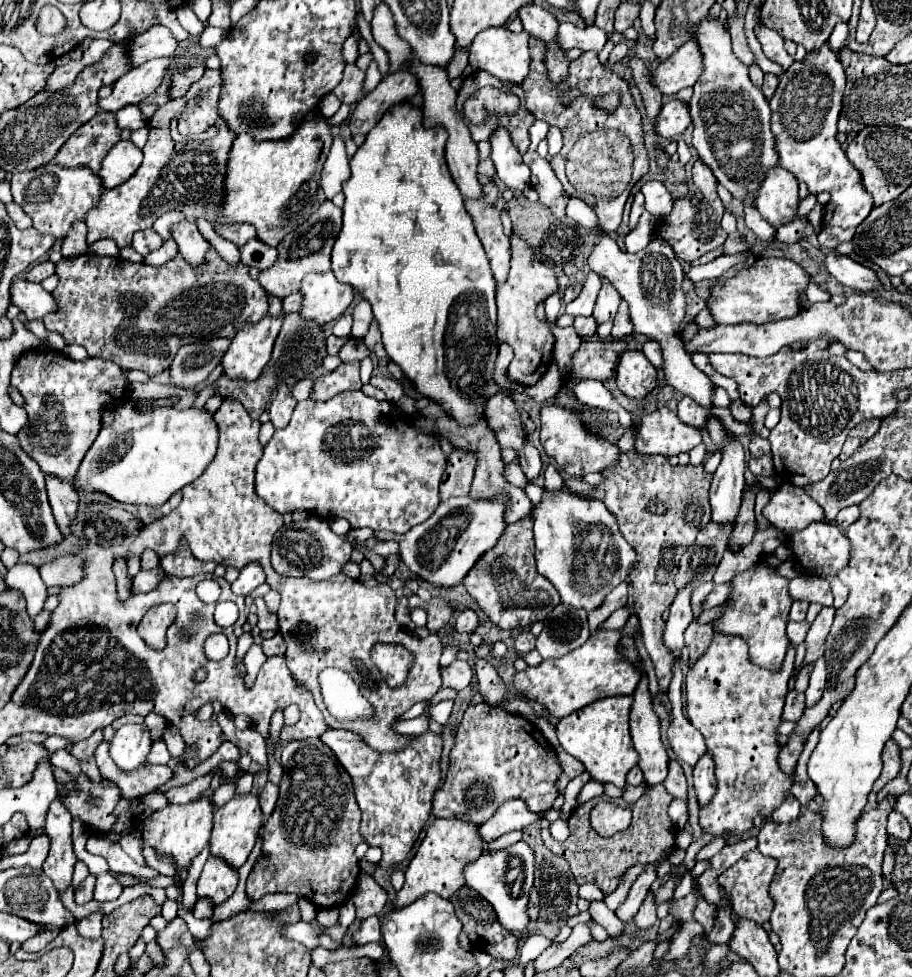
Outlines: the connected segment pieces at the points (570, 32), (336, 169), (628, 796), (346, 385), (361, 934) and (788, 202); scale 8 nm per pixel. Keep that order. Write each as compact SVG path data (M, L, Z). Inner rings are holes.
M562 22L558 28L558 40L562 40L562 48L580 48L580 50L594 50L596 54L602 52L604 44L608 42L606 32L600 28L580 28L572 22Z
M338 125L332 128L333 143L321 172L320 186L328 200L331 200L336 192L342 191L342 182L351 176L350 158L347 156L345 141L341 139L339 131Z
M642 784L642 786L624 786L622 788L622 798L630 804L630 802L636 802L640 796L642 796L642 792L644 792L644 788L646 788L646 784Z
M340 364L334 372L316 378L314 382L314 400L330 400L332 396L346 390L360 390L360 372L358 364Z
M370 916L366 920L362 920L362 926L360 930L354 934L354 938L368 938L368 942L380 942L382 936L380 936L380 922L376 916Z
M774 168L774 172L766 176L758 194L756 208L772 228L792 222L798 214L798 180L784 168Z

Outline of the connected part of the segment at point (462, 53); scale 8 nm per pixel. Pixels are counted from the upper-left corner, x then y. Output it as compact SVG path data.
M458 48L458 50L454 52L454 56L452 56L452 60L450 60L448 66L446 66L446 72L448 72L450 80L456 78L456 76L460 76L462 70L466 68L466 64L468 64L468 50Z

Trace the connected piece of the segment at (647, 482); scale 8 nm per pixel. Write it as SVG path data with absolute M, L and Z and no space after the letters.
M628 452L620 454L618 466L604 470L604 482L598 484L594 494L588 494L590 498L600 500L602 492L602 502L610 512L614 512L622 534L638 552L638 568L634 568L634 572L630 574L634 612L640 618L642 640L654 662L662 692L668 692L674 668L674 652L666 650L662 642L666 628L662 614L666 608L670 608L674 592L678 590L674 584L674 576L678 572L680 558L704 526L700 518L708 518L710 522L710 480L712 474L706 474L702 464L670 466L666 456Z

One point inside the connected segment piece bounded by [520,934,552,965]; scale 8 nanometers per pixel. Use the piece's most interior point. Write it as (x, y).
(535, 944)

